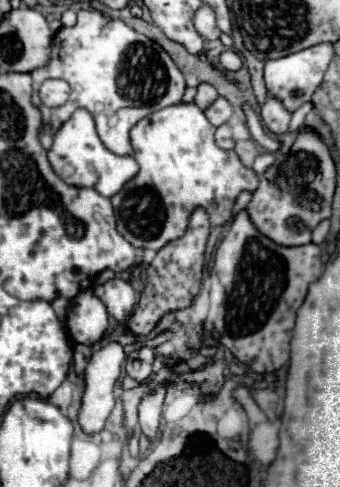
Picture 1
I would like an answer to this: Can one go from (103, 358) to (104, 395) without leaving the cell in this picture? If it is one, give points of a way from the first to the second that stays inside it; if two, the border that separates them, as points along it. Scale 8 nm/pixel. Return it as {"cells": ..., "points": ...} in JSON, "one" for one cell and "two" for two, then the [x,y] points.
{"cells":"one","points":[[104,377]]}

